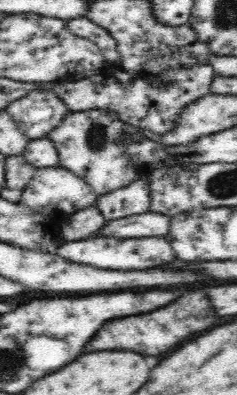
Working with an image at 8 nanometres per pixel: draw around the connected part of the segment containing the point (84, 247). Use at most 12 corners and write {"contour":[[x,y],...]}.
{"contour":[[164,237],[62,243],[58,255],[100,269],[170,263]]}

